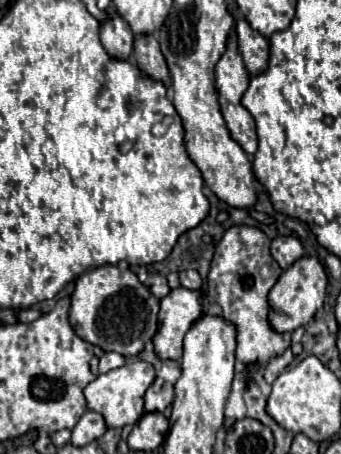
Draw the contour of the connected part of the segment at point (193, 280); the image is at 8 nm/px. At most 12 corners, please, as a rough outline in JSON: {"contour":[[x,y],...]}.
{"contour":[[182,271],[182,287],[192,291],[202,289],[198,271]]}

